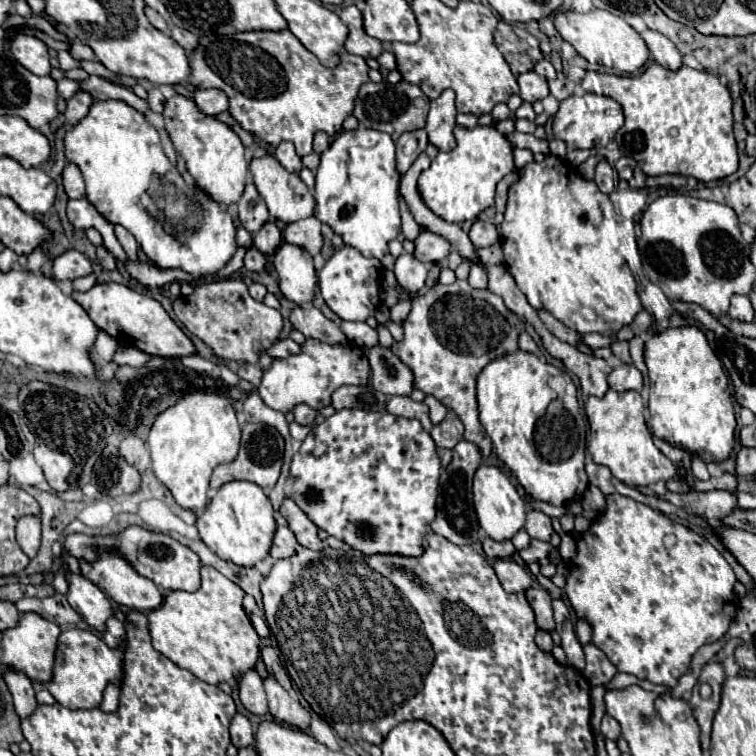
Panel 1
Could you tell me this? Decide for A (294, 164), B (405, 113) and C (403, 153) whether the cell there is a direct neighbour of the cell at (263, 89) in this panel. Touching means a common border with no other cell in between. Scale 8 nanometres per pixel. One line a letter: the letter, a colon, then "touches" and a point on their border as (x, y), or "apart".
A: touches (293, 144)
B: touches (357, 95)
C: apart

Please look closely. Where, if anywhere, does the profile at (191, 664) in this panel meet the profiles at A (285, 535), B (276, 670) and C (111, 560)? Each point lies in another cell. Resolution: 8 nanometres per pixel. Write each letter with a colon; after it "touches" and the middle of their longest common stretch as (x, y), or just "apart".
A: apart
B: touches (259, 653)
C: touches (158, 606)

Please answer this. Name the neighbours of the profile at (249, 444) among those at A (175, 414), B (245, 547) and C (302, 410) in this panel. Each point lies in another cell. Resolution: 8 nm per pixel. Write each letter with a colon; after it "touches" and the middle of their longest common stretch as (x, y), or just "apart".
A: touches (226, 463)
B: touches (243, 480)
C: apart

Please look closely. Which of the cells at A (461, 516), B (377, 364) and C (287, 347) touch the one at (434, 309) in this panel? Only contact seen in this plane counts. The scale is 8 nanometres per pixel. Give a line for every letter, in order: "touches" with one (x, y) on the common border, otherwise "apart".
A: touches (476, 445)
B: touches (404, 365)
C: apart

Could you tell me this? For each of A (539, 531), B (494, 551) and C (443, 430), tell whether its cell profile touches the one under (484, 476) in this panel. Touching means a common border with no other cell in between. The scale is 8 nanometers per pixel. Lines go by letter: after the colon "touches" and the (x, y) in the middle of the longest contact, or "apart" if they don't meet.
A: touches (525, 519)
B: touches (495, 539)
C: apart

